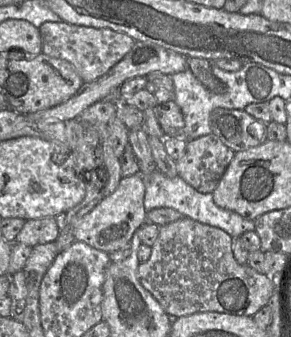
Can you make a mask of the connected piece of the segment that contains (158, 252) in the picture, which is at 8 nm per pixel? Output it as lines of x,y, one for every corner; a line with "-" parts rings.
183,217
159,227
150,258
138,266
139,281
169,316
219,312
253,317
269,303
275,278
239,264
232,247
233,238
224,230

